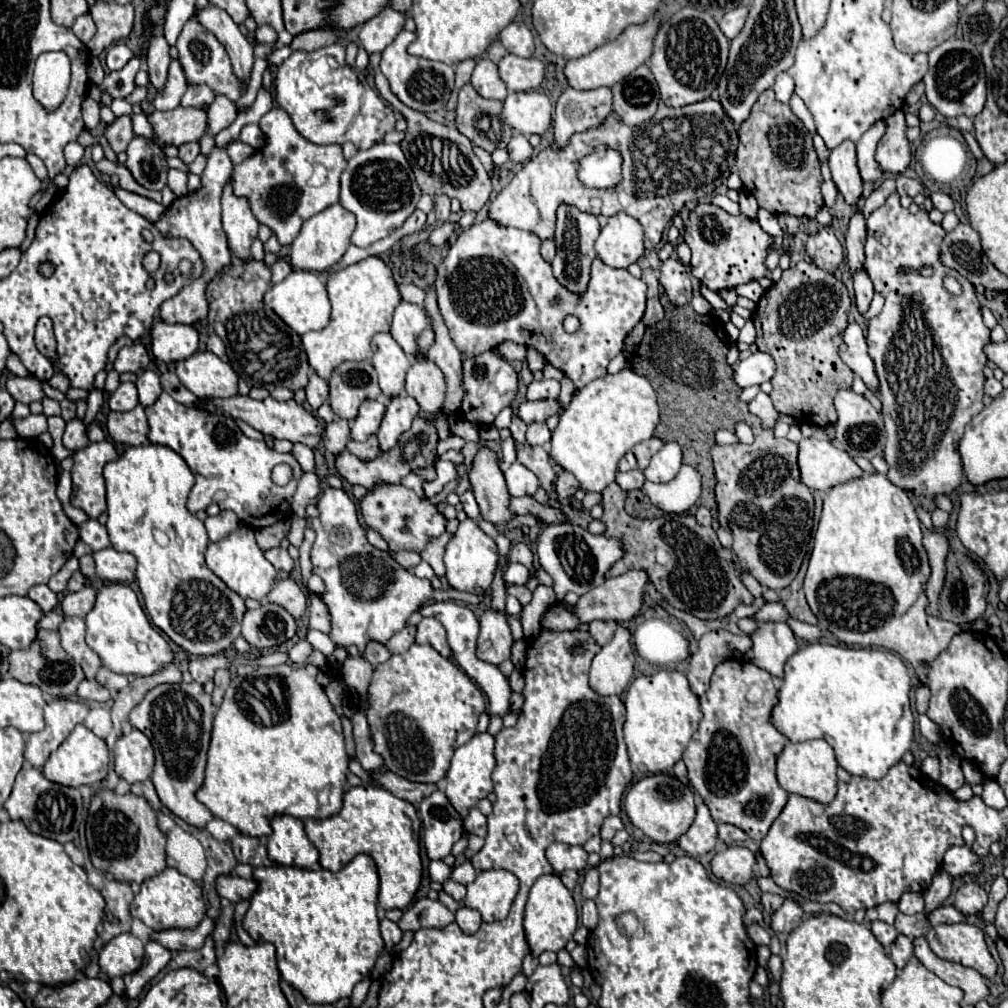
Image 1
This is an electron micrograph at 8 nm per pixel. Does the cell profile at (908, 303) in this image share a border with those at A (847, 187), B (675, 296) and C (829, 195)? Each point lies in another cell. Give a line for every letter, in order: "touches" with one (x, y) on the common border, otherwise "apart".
A: apart
B: apart
C: apart

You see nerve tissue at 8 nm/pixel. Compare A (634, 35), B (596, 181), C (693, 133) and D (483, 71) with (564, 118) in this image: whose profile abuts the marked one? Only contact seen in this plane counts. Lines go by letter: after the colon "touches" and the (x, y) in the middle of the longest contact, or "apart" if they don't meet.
A: touches (587, 90)
B: apart
C: touches (581, 131)
D: apart

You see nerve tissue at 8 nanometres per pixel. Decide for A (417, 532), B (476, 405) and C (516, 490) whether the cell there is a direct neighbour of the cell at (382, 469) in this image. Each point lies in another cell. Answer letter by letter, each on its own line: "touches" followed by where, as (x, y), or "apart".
A: touches (384, 482)
B: apart
C: apart

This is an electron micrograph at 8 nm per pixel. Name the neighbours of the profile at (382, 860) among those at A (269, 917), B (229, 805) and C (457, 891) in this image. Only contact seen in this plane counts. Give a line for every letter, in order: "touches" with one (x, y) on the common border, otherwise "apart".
A: touches (349, 862)
B: touches (332, 814)
C: apart

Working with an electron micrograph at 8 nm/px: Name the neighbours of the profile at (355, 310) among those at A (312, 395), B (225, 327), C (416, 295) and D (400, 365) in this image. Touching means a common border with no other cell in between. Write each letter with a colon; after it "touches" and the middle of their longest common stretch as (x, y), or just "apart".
A: touches (319, 376)
B: touches (304, 354)
C: touches (399, 291)
D: touches (371, 341)

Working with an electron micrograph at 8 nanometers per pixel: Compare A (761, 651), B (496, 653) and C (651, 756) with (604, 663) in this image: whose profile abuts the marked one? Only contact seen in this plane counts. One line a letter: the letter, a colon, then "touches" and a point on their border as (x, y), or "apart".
A: apart
B: apart
C: touches (630, 682)

